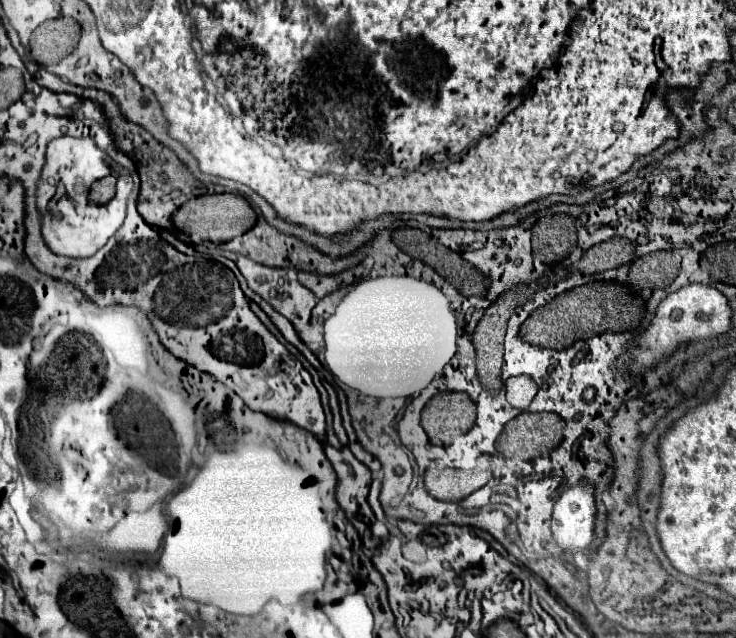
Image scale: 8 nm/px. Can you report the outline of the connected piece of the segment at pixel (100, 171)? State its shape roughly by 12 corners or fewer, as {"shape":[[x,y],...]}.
{"shape":[[93,139],[47,145],[37,183],[41,235],[55,255],[91,257],[123,225],[129,175]]}

